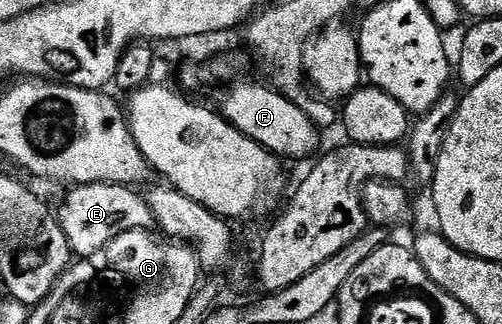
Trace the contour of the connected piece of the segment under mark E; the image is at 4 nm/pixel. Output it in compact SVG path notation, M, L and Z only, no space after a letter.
M98 182L88 186L72 185L68 190L71 191L64 196L63 203L57 206L57 217L76 259L86 260L102 254L114 238L125 232L151 230L155 226L155 217L144 195L130 186Z

